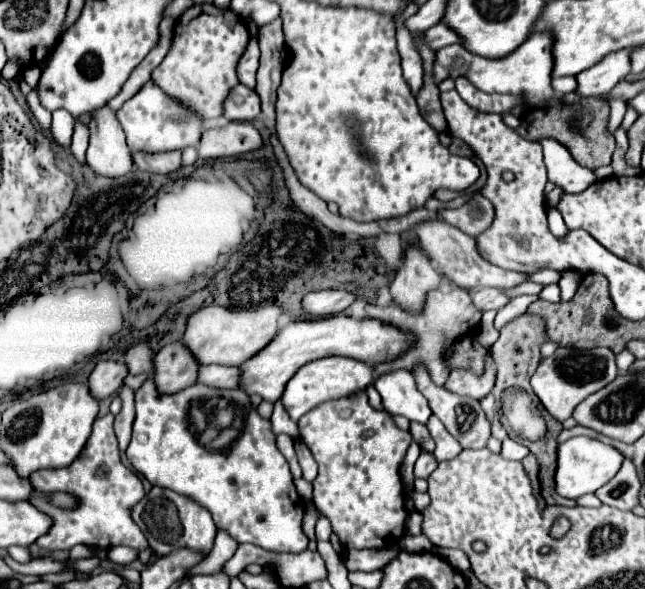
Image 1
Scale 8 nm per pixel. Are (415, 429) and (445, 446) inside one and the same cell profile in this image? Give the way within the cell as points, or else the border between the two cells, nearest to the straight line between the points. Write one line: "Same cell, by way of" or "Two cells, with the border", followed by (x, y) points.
Two cells, with the border (426, 425), (428, 427), (430, 436), (434, 439), (435, 442), (435, 450), (433, 453)

